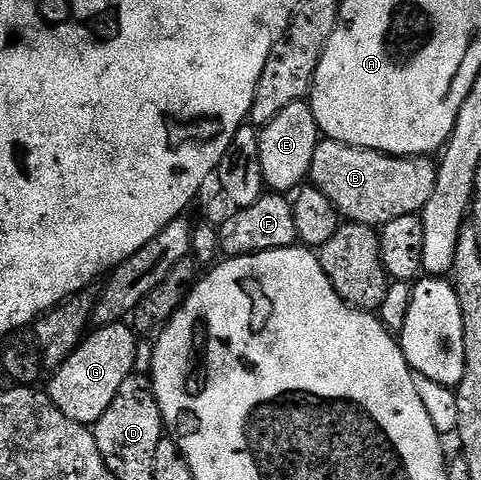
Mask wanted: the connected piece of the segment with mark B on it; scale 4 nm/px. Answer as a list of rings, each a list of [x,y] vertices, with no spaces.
[[[329,139],[319,140],[316,155],[312,157],[309,180],[324,195],[332,199],[339,214],[347,222],[356,225],[373,225],[381,227],[392,219],[400,219],[400,215],[418,215],[423,212],[432,199],[432,191],[436,191],[437,164],[429,156],[425,157],[391,157],[375,149],[361,149],[345,145]]]

